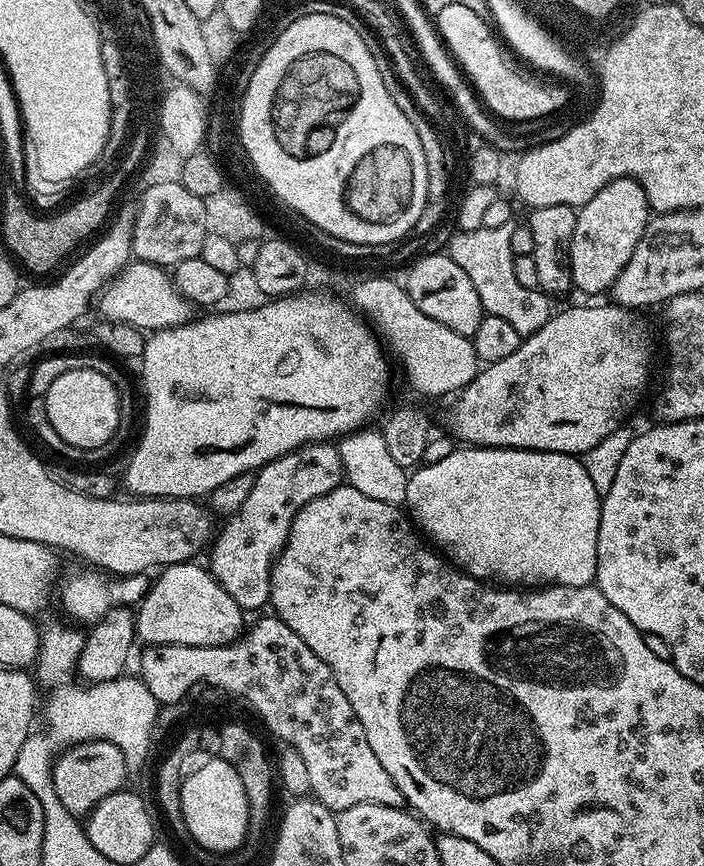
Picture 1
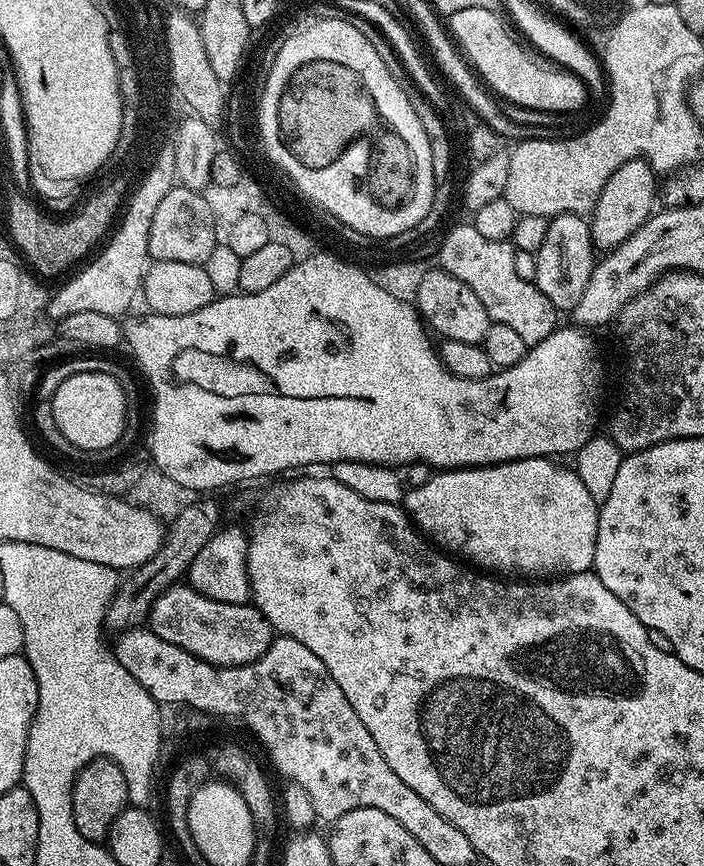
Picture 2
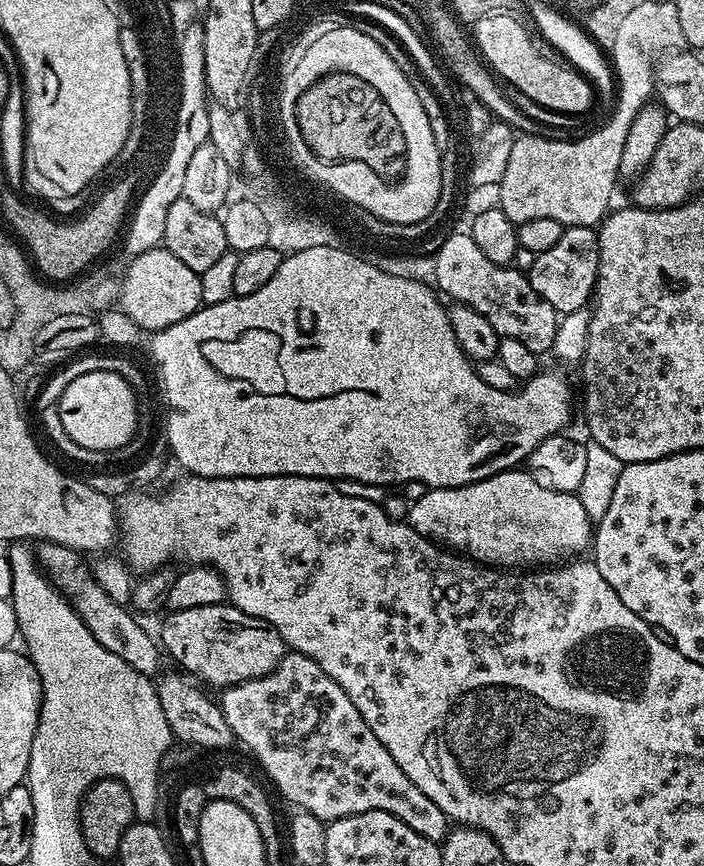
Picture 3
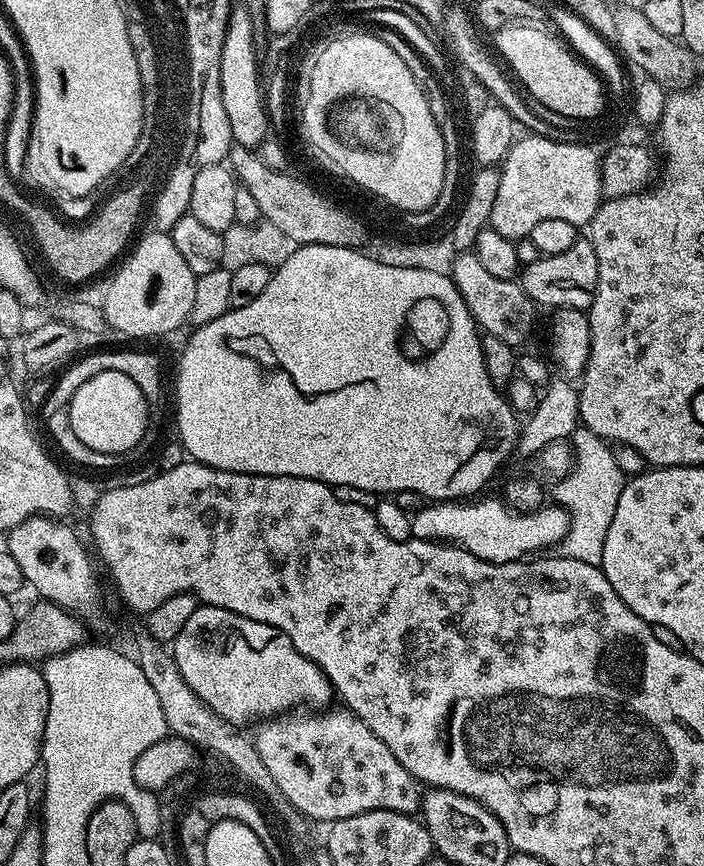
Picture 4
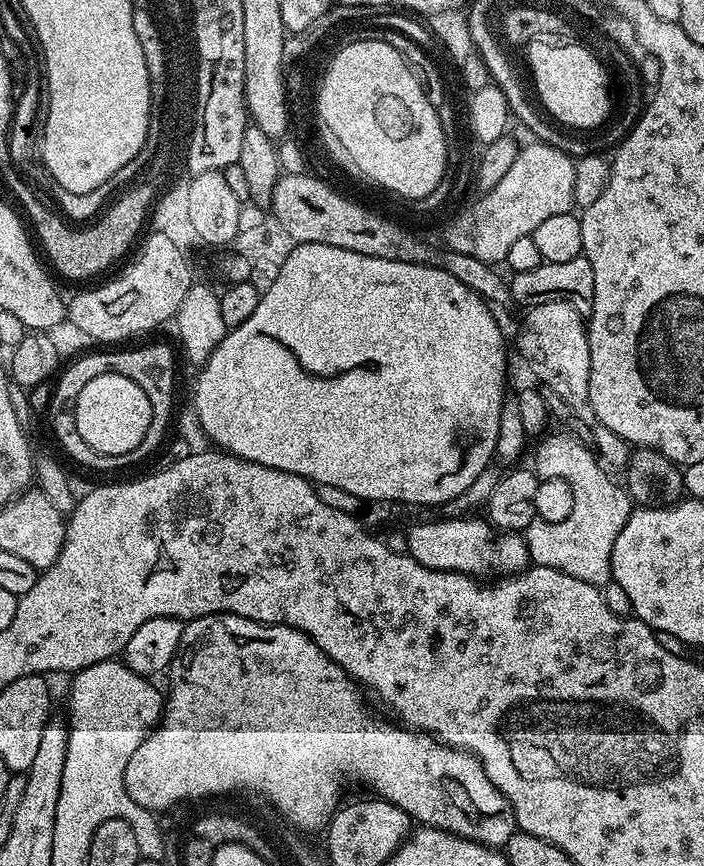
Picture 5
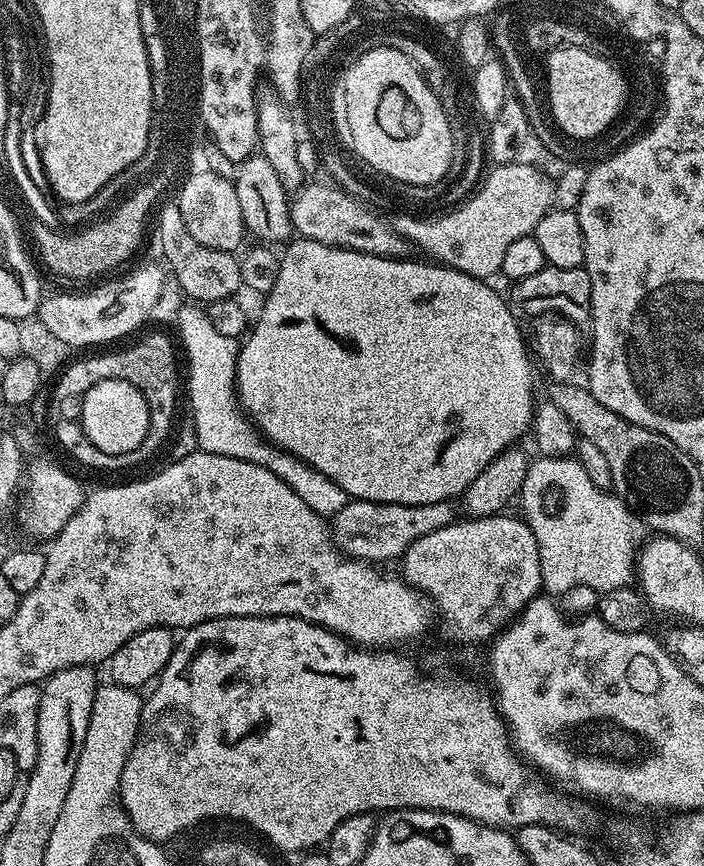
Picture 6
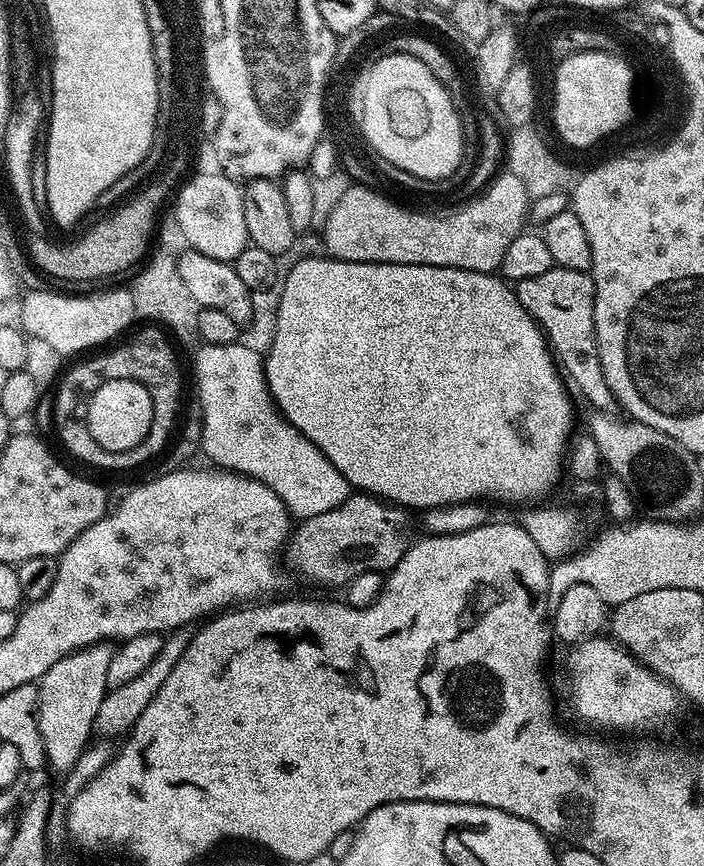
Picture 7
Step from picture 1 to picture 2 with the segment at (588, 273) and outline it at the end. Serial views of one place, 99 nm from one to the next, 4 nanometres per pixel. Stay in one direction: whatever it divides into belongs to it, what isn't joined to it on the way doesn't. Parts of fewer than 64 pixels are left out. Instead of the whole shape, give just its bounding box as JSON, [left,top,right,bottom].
[590,160,658,250]

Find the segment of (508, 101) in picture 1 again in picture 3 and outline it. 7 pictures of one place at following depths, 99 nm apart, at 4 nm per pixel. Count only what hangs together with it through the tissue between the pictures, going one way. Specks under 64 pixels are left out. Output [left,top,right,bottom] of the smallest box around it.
[474,14,594,116]

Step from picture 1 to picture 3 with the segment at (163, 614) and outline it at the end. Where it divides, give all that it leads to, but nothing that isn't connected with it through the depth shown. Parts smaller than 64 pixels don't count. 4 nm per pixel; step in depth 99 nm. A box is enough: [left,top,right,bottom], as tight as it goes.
[158,603,286,690]

